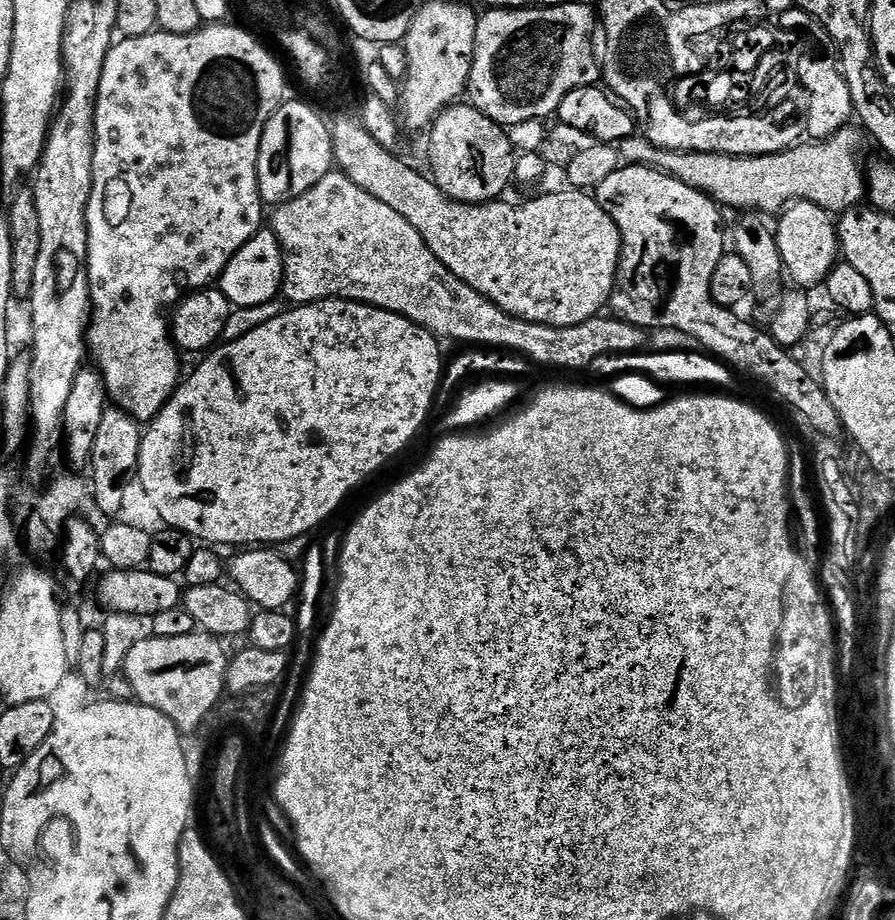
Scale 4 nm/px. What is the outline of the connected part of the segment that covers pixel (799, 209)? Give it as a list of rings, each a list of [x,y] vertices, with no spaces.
[[[796,201],[779,215],[775,236],[785,273],[795,281],[793,283],[797,287],[811,290],[810,288],[825,283],[840,256],[839,231],[831,213],[814,203]]]

